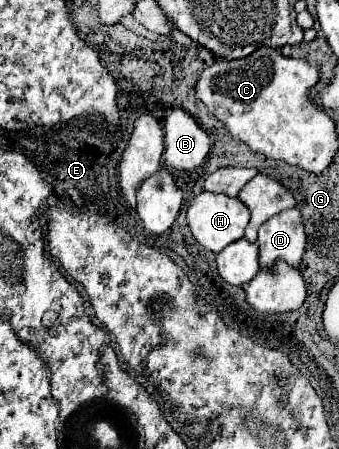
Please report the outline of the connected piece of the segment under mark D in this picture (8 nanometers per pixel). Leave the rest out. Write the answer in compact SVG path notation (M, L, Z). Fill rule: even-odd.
M287 209L265 221L259 229L257 243L261 269L273 269L277 261L285 261L297 269L305 251L305 231L299 209Z

